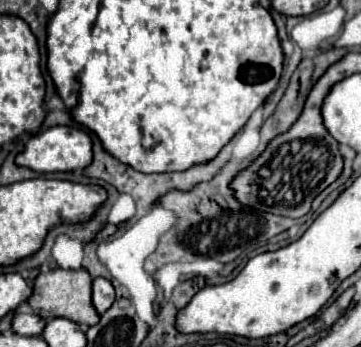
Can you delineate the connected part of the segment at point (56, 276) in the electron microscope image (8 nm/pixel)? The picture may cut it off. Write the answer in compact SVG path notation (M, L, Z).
M49 269L49 271L41 271L35 277L33 283L33 293L27 299L29 307L43 319L55 319L55 317L65 317L71 319L75 323L79 323L81 327L91 327L99 321L99 313L95 311L95 307L91 307L91 275L85 269L77 269L77 271L65 271L65 269Z

